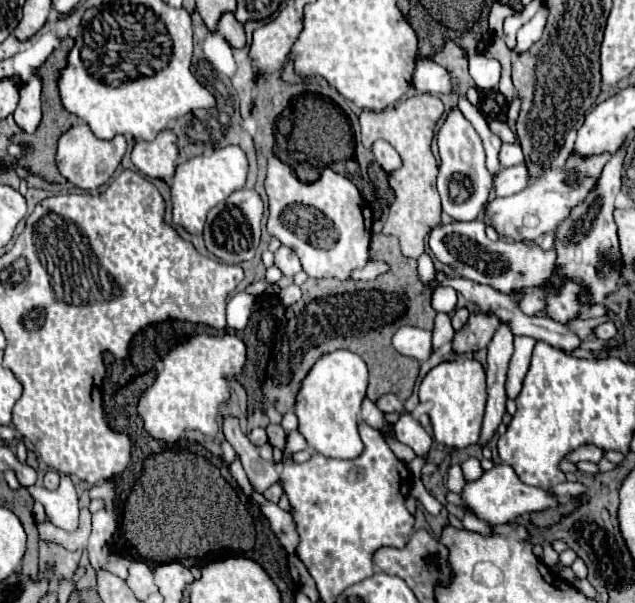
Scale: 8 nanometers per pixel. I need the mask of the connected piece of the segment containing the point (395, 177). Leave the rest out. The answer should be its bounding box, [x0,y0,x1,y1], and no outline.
[362,95,444,259]

